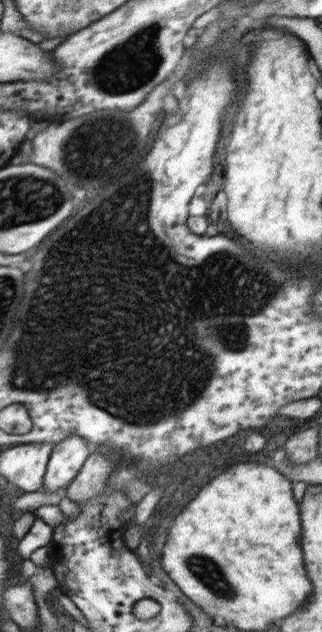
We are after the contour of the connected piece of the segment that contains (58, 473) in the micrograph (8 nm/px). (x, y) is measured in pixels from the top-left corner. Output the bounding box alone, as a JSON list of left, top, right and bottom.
[44,435,92,492]

